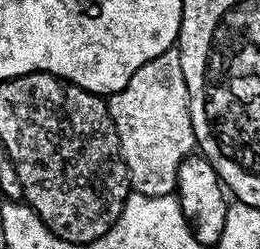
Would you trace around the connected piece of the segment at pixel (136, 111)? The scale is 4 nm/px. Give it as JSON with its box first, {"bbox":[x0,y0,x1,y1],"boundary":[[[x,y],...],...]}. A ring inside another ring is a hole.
{"bbox":[106,49,196,196],"boundary":[[[178,49],[161,52],[149,64],[141,64],[137,72],[116,94],[106,99],[107,110],[111,113],[113,128],[119,137],[119,155],[127,169],[127,181],[136,194],[165,196],[175,194],[178,184],[178,169],[181,162],[193,154],[196,149],[193,120],[189,112],[189,88],[185,84],[185,72],[181,72],[181,56]]]}

